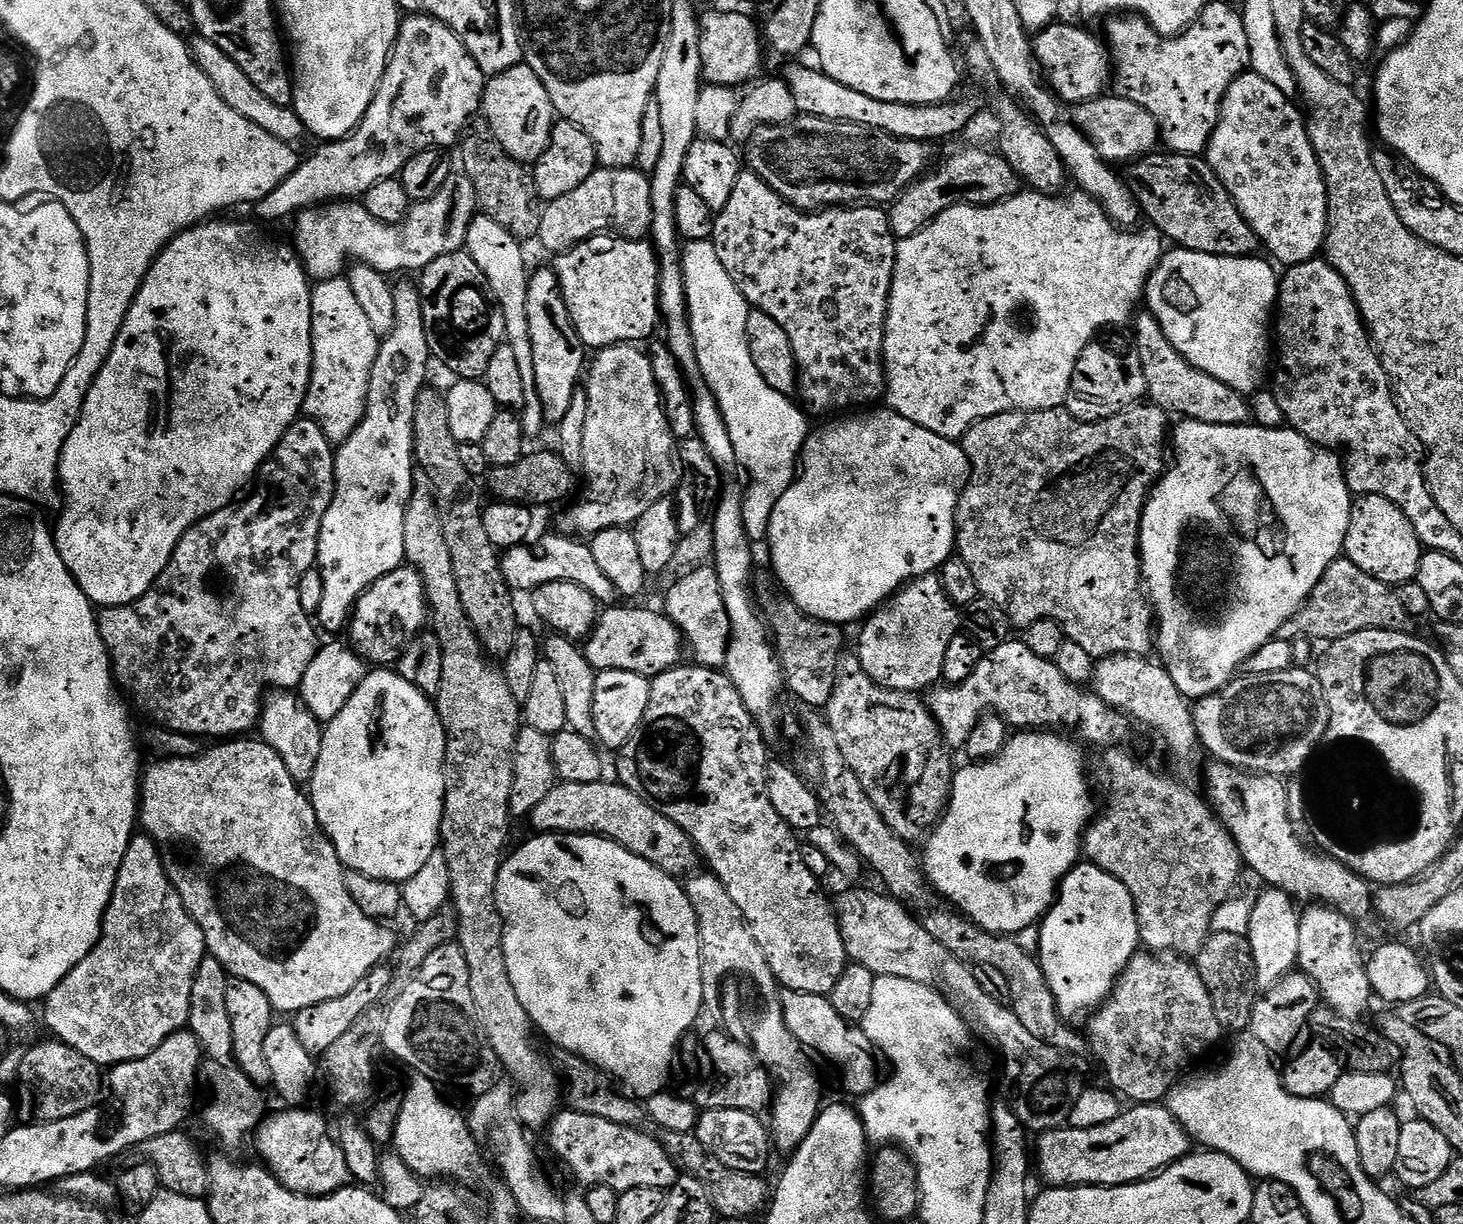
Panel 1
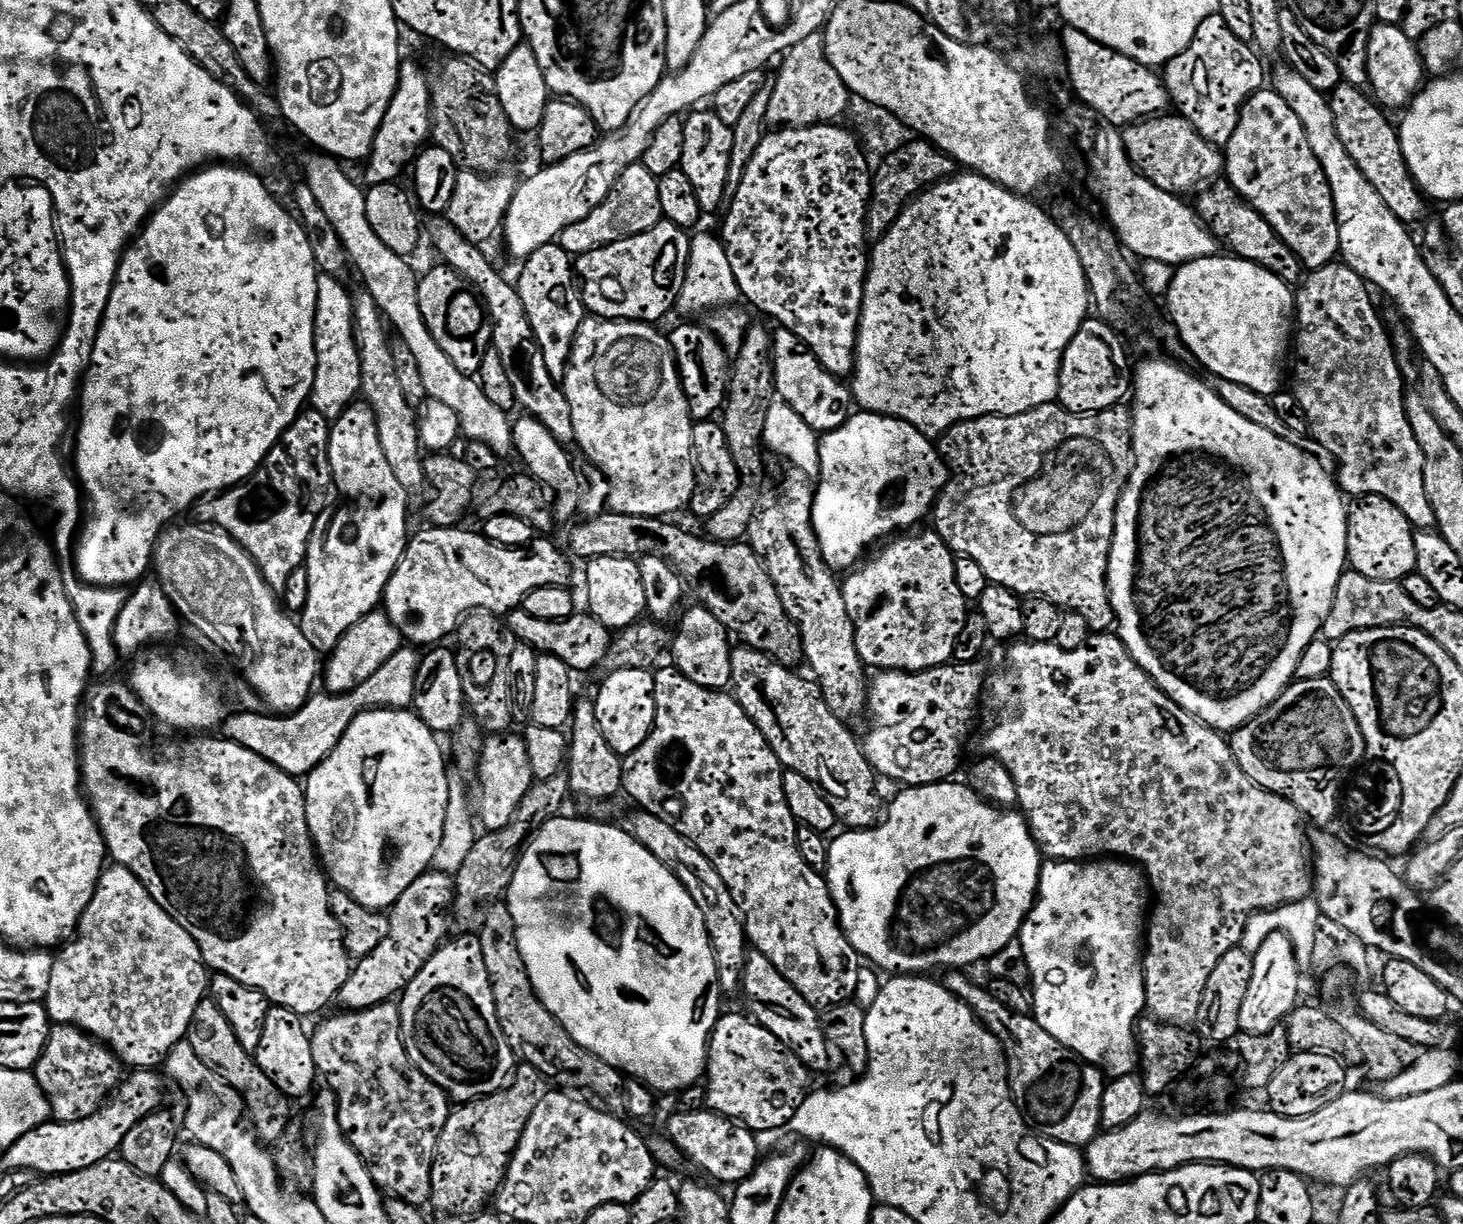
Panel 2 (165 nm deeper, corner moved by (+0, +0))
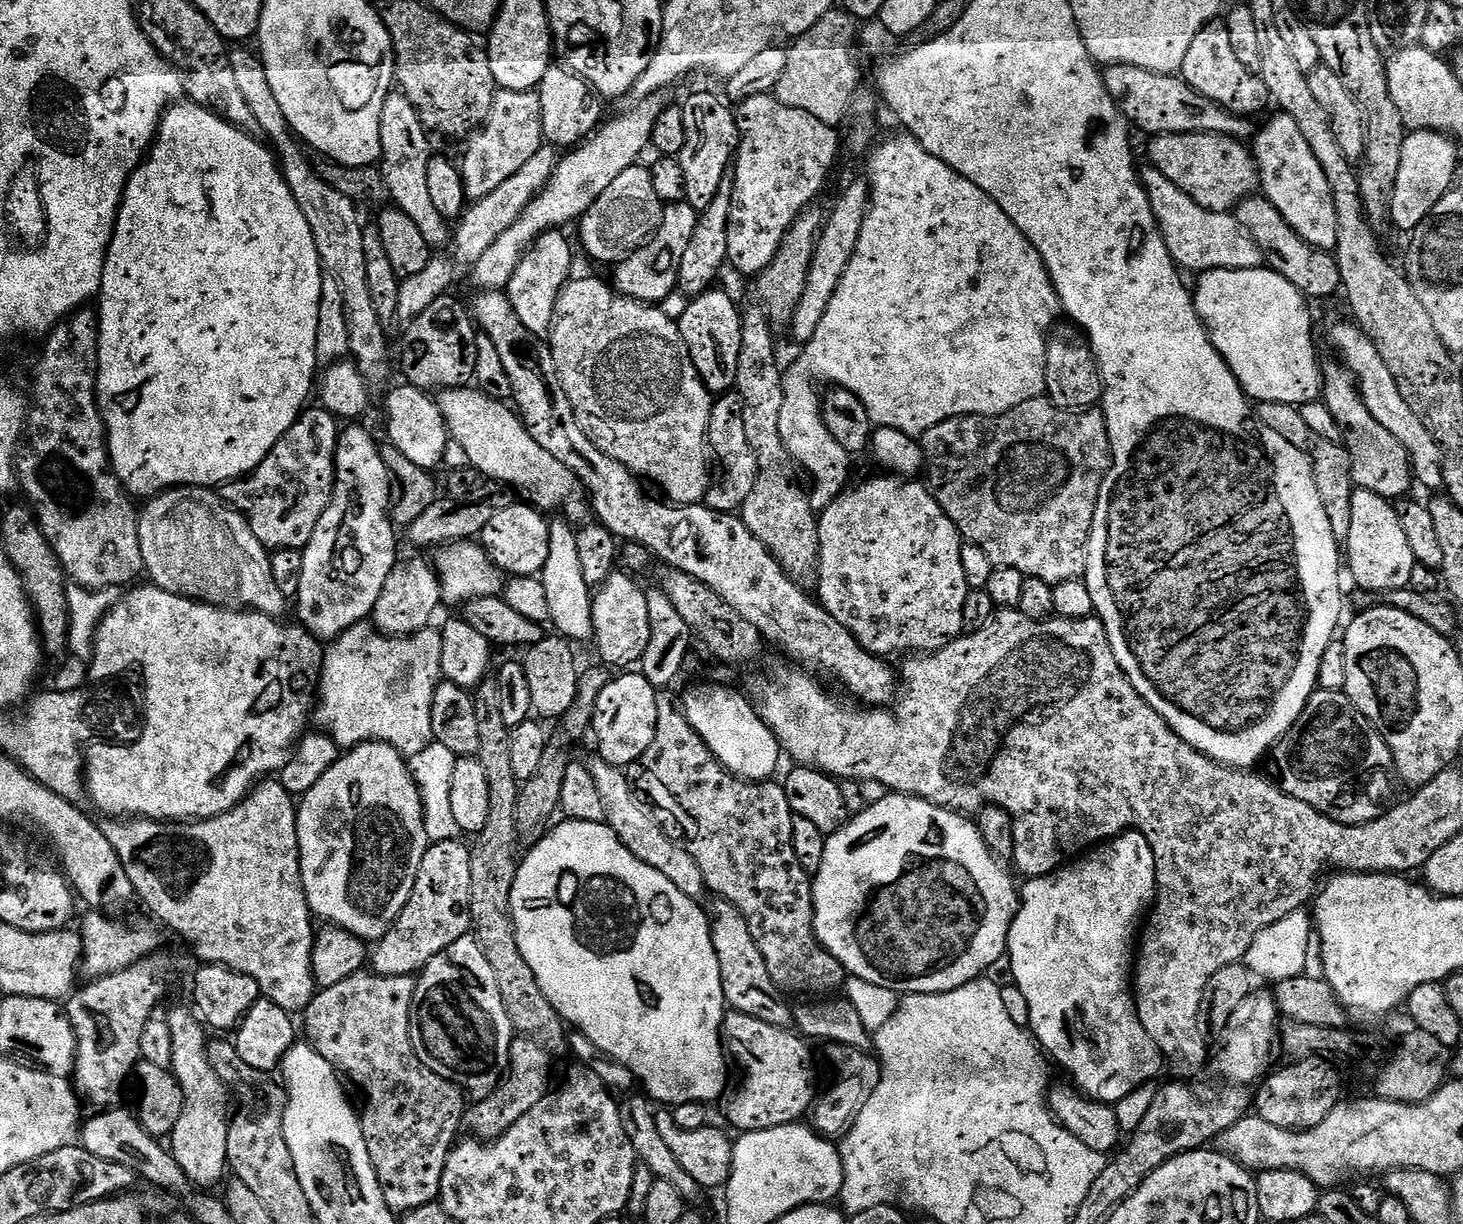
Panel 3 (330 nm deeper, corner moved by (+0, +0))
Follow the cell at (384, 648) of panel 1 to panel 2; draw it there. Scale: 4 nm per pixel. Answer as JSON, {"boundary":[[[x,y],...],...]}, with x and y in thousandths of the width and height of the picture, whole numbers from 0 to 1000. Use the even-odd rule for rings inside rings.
{"boundary":[[[295,430],[290,431],[290,435],[287,435],[280,440],[279,445],[276,448],[276,452],[275,456],[272,459],[272,462],[269,466],[269,469],[267,472],[267,475],[264,479],[262,483],[262,489],[261,491],[261,499],[267,505],[267,508],[270,511],[270,513],[275,515],[275,520],[280,527],[282,528],[298,528],[303,523],[310,519],[314,514],[314,510],[316,508],[317,504],[327,499],[338,500],[340,502],[347,502],[348,500],[352,500],[356,496],[360,489],[360,485],[362,485],[364,482],[366,482],[371,479],[381,479],[389,480],[390,478],[390,474],[391,472],[391,462],[390,461],[390,457],[386,453],[373,438],[366,439],[363,444],[360,445],[360,447],[355,448],[347,448],[342,444],[336,444],[330,436],[327,434],[319,435],[317,430],[312,430],[311,431],[296,431]]]}

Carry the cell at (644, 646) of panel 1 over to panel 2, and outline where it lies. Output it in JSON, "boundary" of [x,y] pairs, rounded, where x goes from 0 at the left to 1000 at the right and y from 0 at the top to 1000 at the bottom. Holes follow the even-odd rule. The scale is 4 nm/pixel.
{"boundary":[[[357,498],[348,500],[346,511],[351,518],[355,525],[364,529],[366,533],[379,538],[384,538],[392,550],[402,549],[404,546],[410,546],[413,542],[417,527],[417,514],[411,511],[409,505],[404,502],[392,502],[381,508],[373,508],[370,505],[365,505],[365,502],[360,502]]]}

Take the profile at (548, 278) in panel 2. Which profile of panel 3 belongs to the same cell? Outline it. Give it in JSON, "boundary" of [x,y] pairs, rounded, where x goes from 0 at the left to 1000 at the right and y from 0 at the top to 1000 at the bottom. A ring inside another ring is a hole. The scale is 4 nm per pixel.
{"boundary":[[[383,188],[372,190],[355,210],[355,216],[346,233],[346,241],[349,250],[351,250],[351,257],[354,257],[357,266],[360,266],[362,273],[370,276],[377,275],[377,266],[381,257],[380,248],[383,237],[388,233],[392,225],[391,199],[385,193],[386,191]]]}

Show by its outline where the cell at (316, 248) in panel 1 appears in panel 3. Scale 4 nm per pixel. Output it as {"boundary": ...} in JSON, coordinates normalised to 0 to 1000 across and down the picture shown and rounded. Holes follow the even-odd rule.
{"boundary":[[[340,74],[336,89],[334,94],[334,99],[330,105],[323,109],[319,115],[320,122],[317,124],[317,134],[316,131],[316,140],[317,141],[317,151],[321,164],[325,165],[332,162],[334,158],[338,158],[346,145],[351,145],[362,129],[365,129],[369,124],[373,117],[372,107],[370,106],[370,83],[366,74],[362,75],[346,75]]]}

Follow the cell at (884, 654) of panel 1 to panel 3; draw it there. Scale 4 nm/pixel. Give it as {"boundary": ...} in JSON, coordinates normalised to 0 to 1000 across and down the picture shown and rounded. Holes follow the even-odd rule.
{"boundary":[[[602,387],[597,392],[593,392],[591,395],[588,395],[586,399],[580,398],[574,403],[571,408],[560,419],[559,422],[559,443],[560,444],[560,458],[558,461],[558,470],[556,478],[560,483],[559,492],[584,521],[589,527],[593,533],[597,533],[598,536],[608,538],[612,533],[621,533],[618,534],[634,534],[640,533],[645,529],[651,523],[653,523],[659,516],[659,509],[658,508],[658,495],[660,495],[660,489],[663,483],[660,475],[660,466],[658,466],[658,439],[656,433],[649,426],[649,423],[641,413],[641,410],[637,405],[637,400],[634,395],[630,394],[626,391],[619,391],[612,387]]]}

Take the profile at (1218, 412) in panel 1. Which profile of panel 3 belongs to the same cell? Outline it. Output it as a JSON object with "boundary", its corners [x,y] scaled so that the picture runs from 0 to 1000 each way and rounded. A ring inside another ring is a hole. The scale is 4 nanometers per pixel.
{"boundary":[[[876,328],[859,329],[857,338],[871,355],[876,355],[879,361],[887,364],[895,374],[896,374],[900,384],[900,393],[901,400],[905,408],[906,413],[906,423],[909,423],[909,430],[912,433],[912,440],[917,443],[921,442],[921,434],[923,433],[923,407],[925,401],[924,394],[924,378],[921,365],[906,361],[906,358],[901,358],[901,355],[897,355],[893,349],[893,344],[890,342],[888,333],[885,330],[877,330]]]}

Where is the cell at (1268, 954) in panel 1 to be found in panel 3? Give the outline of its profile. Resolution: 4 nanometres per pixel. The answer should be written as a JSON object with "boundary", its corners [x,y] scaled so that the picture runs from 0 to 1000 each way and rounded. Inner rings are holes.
{"boundary":[[[856,810],[854,815],[846,821],[846,825],[843,825],[841,835],[838,835],[838,842],[834,844],[834,857],[832,859],[830,857],[827,863],[827,876],[828,873],[829,877],[835,879],[839,887],[856,887],[863,883],[870,872],[869,852],[873,852],[875,833],[871,813],[869,810]]]}

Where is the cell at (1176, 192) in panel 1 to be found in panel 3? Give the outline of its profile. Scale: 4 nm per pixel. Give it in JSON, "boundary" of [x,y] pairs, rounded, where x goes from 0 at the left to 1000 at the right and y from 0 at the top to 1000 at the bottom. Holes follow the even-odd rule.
{"boundary":[[[863,158],[852,161],[845,169],[843,176],[846,181],[849,181],[849,185],[852,185],[854,194],[860,198],[866,218],[876,224],[876,227],[879,227],[882,234],[887,235],[895,246],[905,245],[907,242],[917,238],[915,216],[913,208],[903,203],[895,201],[895,198],[893,198],[893,194],[890,194],[884,189],[882,181],[879,181],[879,178],[876,178],[876,175],[871,172],[871,168]]]}

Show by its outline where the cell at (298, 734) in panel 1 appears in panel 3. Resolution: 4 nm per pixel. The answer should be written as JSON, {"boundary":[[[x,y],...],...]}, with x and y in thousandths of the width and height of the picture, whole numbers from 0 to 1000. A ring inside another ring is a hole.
{"boundary":[[[116,399],[114,402],[103,406],[99,412],[101,413],[95,419],[97,459],[100,473],[104,473],[102,475],[106,480],[147,497],[172,498],[187,505],[193,504],[196,497],[198,499],[198,488],[194,487],[193,482],[190,482],[190,475],[187,475],[184,449],[174,440],[170,422],[158,412],[154,412],[146,400]]]}

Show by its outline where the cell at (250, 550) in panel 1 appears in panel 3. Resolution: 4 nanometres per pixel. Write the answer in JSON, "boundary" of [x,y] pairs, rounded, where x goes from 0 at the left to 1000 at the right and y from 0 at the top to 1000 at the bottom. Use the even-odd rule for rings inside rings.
{"boundary":[[[221,332],[215,333],[205,337],[202,348],[190,360],[187,368],[185,368],[183,373],[175,382],[172,389],[157,394],[149,402],[154,412],[158,412],[170,422],[174,440],[176,440],[176,443],[179,443],[184,449],[208,448],[215,436],[215,430],[217,430],[217,423],[220,423],[227,409],[230,397],[230,361],[232,359],[234,350],[227,337]]]}

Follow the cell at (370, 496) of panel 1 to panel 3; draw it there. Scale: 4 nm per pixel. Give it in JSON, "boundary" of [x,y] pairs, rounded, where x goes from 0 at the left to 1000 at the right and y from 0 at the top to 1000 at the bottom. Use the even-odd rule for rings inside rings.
{"boundary":[[[238,348],[232,354],[232,359],[230,361],[230,397],[228,400],[227,409],[224,417],[217,423],[217,430],[215,430],[215,436],[212,443],[206,449],[208,455],[206,456],[206,475],[204,478],[204,485],[201,488],[201,500],[205,502],[204,509],[208,512],[213,520],[216,520],[219,525],[226,525],[230,520],[234,518],[235,516],[239,515],[243,510],[249,509],[256,501],[257,493],[264,479],[264,472],[267,472],[267,466],[272,459],[271,454],[271,434],[271,429],[268,423],[268,416],[269,414],[269,393],[264,377],[261,377],[260,370],[260,363],[249,350],[246,348]]]}

